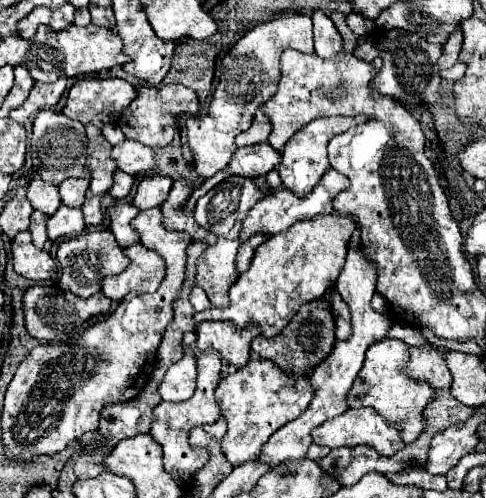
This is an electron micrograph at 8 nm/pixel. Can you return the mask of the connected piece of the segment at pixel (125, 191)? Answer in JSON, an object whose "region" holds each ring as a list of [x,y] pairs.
{"region":[[[117,170],[117,172],[115,172],[115,184],[113,184],[113,188],[109,190],[109,194],[111,194],[113,198],[117,198],[117,200],[119,200],[119,198],[129,196],[131,188],[133,188],[133,178],[131,178],[129,174],[125,174],[125,172]]]}

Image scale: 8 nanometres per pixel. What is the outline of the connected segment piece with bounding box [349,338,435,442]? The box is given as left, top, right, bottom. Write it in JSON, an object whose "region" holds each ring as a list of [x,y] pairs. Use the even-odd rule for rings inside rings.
{"region":[[[385,338],[369,346],[365,364],[351,388],[349,396],[349,406],[351,408],[363,408],[371,406],[379,414],[383,414],[389,422],[397,424],[399,430],[403,432],[403,442],[411,442],[417,438],[419,430],[423,430],[423,408],[433,400],[435,388],[429,382],[415,382],[407,374],[407,364],[409,364],[409,346],[403,340],[395,338]]]}

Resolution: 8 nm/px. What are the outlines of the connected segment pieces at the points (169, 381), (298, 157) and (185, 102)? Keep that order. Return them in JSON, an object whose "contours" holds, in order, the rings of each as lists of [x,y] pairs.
{"contours":[[[[183,354],[183,358],[167,370],[161,382],[159,386],[161,398],[165,402],[183,402],[191,398],[195,392],[195,376],[197,376],[195,356]]],[[[327,116],[327,118],[313,120],[311,124],[307,124],[307,128],[301,128],[283,148],[283,160],[281,160],[279,168],[277,168],[279,174],[281,174],[283,186],[289,188],[297,196],[309,194],[319,184],[323,174],[331,168],[329,158],[327,158],[327,142],[331,140],[331,136],[341,134],[341,132],[345,132],[345,130],[365,122],[365,120],[367,120],[367,116],[353,116],[353,118],[347,118],[347,116]]],[[[137,84],[135,86],[139,96],[121,112],[117,126],[125,132],[127,138],[137,140],[145,146],[161,148],[167,146],[173,140],[173,118],[175,114],[195,114],[199,108],[197,92],[183,86],[183,84],[163,84],[159,86],[147,86],[147,84]]]]}

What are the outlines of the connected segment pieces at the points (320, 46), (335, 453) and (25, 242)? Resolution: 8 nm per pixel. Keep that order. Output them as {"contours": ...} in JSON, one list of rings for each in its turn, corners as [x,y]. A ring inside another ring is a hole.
{"contours":[[[[315,10],[311,18],[313,18],[313,34],[315,34],[315,54],[321,58],[331,58],[339,54],[343,40],[337,28],[333,26],[333,22],[321,10]]],[[[343,446],[343,448],[331,450],[325,458],[317,460],[317,464],[319,464],[319,468],[321,468],[325,474],[329,474],[329,476],[333,476],[337,482],[341,482],[341,470],[345,470],[345,468],[351,464],[351,460],[353,460],[351,448]]],[[[19,232],[11,244],[13,268],[17,274],[35,282],[53,280],[57,276],[57,262],[49,252],[35,248],[29,232]]]]}

